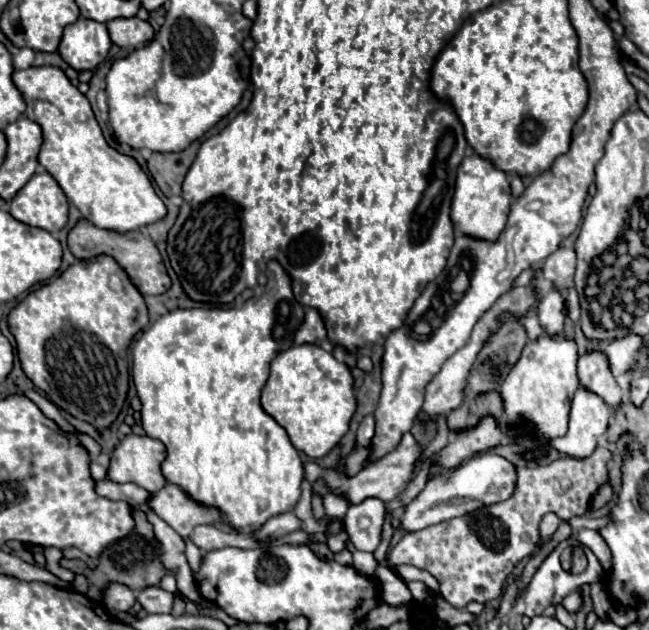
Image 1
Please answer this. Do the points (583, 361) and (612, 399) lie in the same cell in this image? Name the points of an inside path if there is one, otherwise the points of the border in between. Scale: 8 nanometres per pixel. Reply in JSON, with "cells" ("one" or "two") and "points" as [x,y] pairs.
{"cells":"one","points":[[601,365]]}

